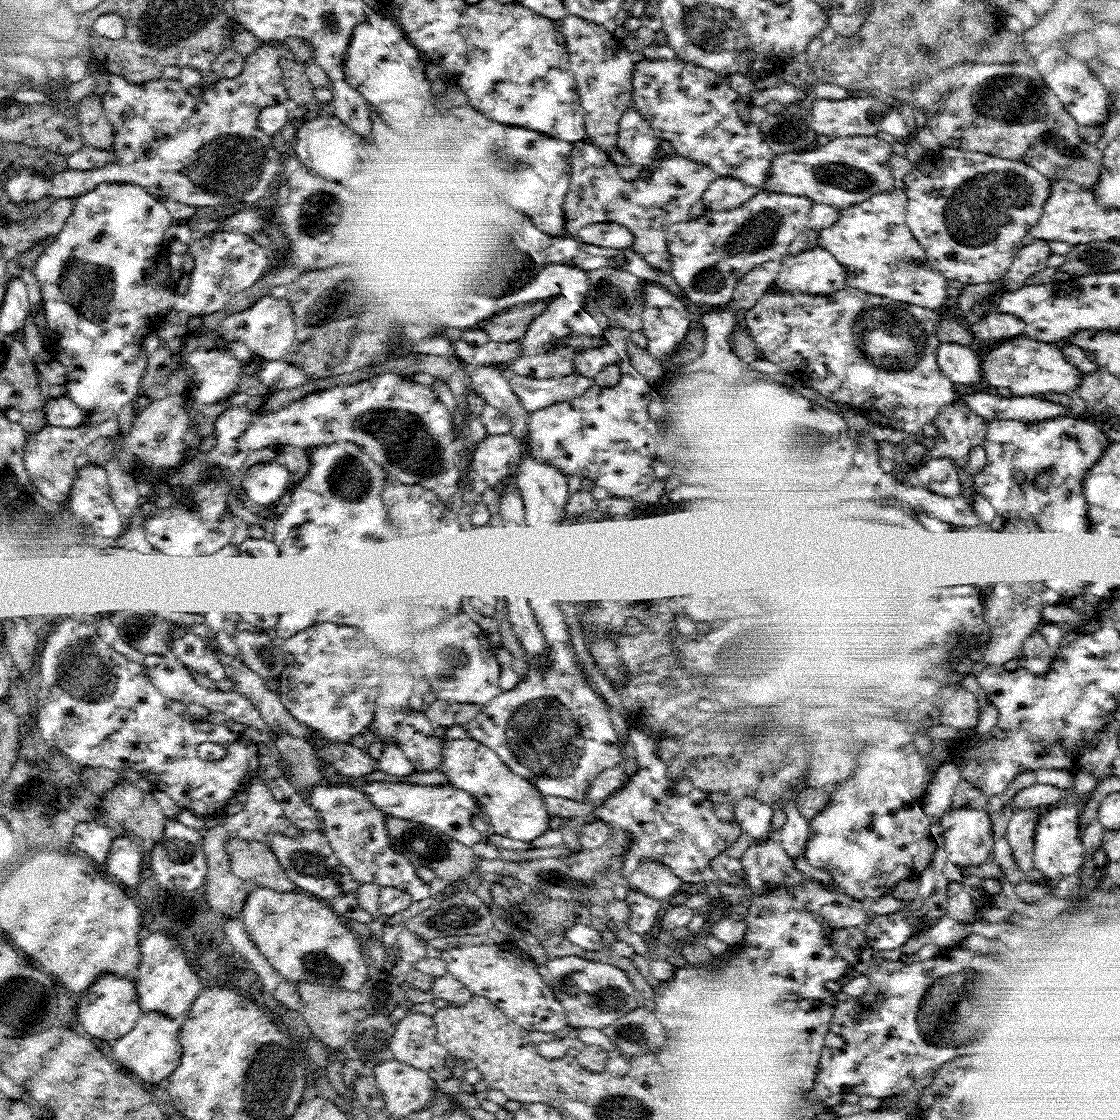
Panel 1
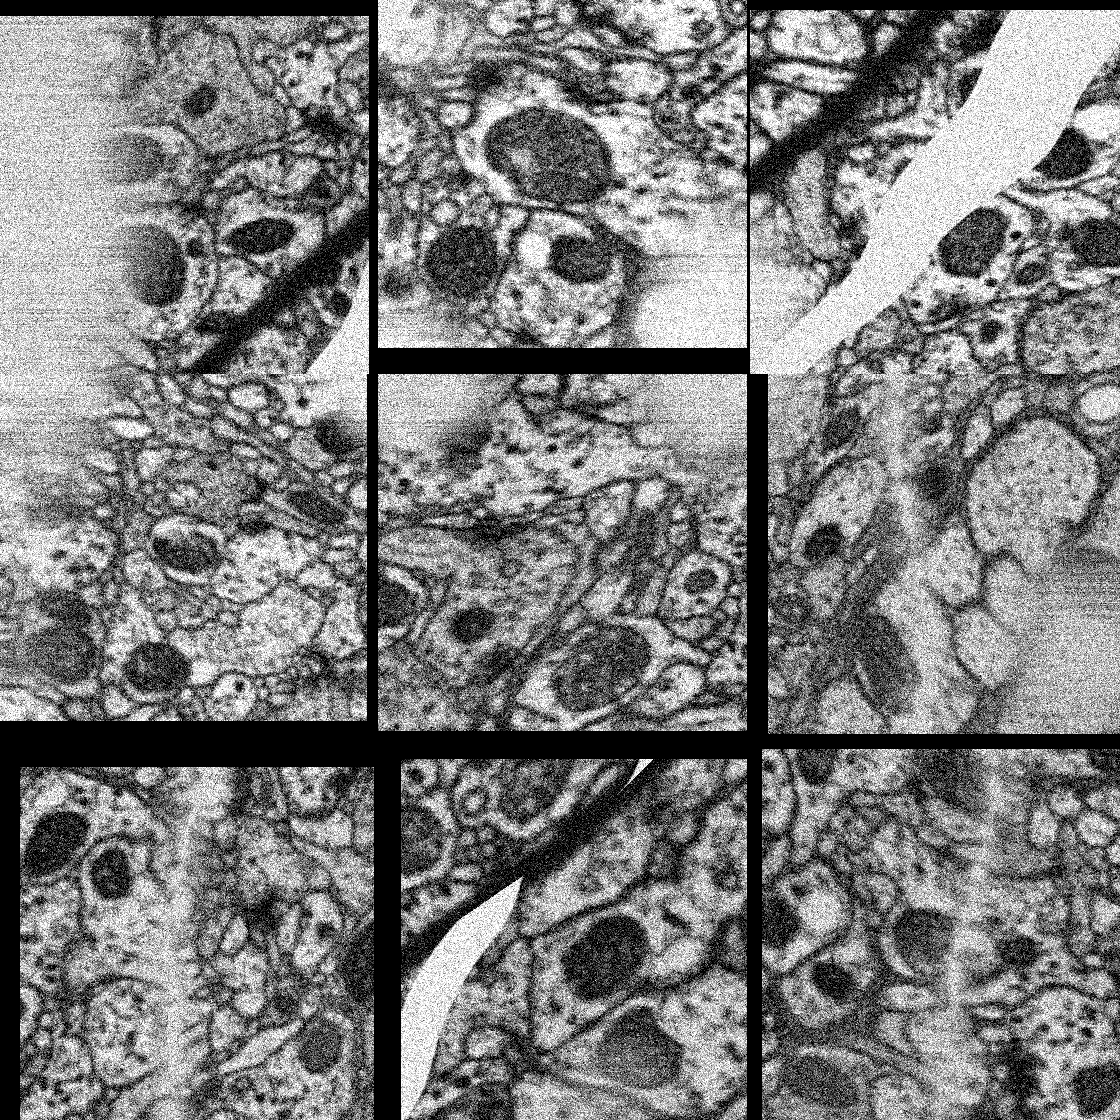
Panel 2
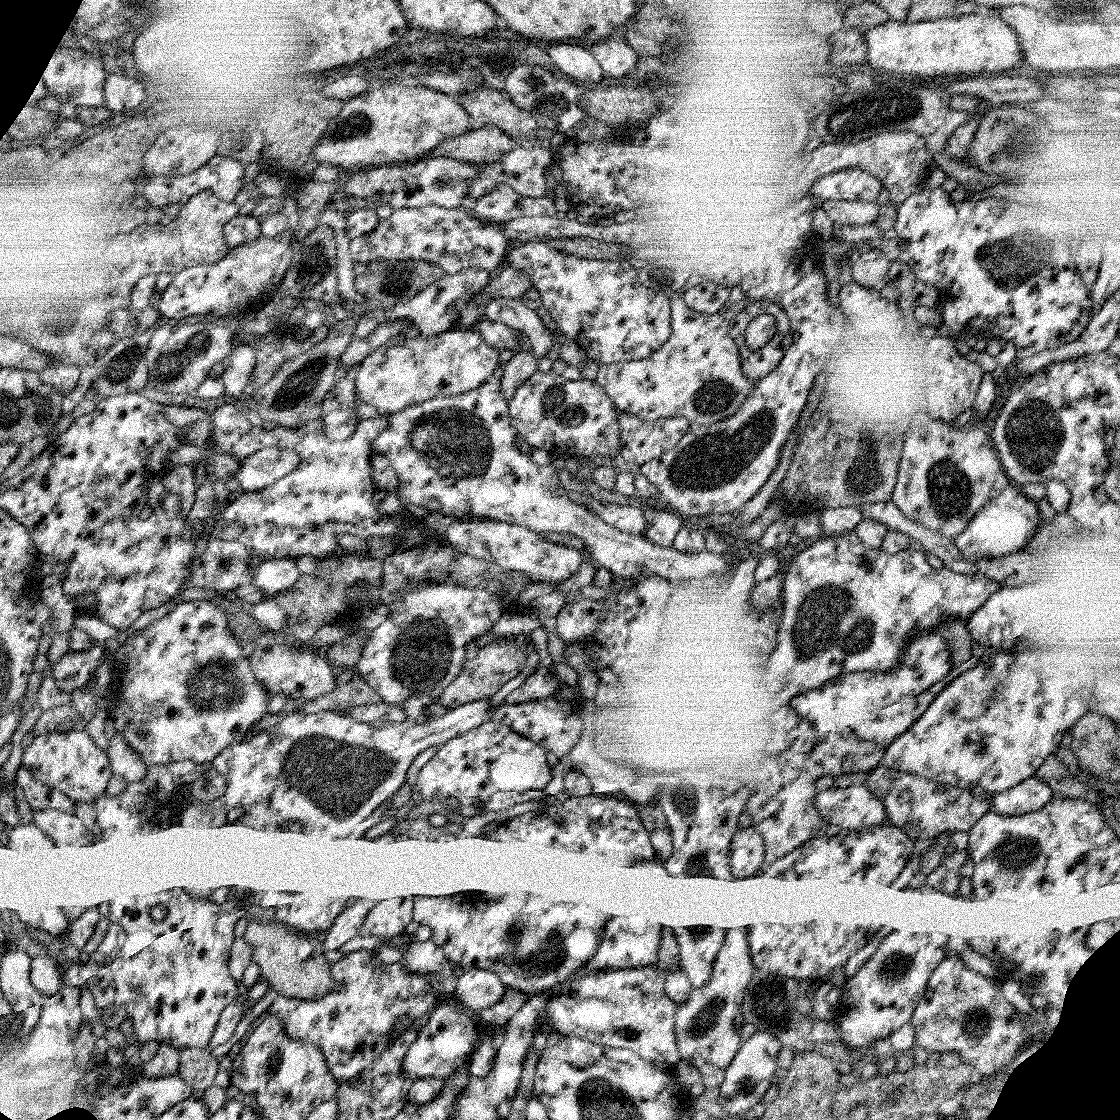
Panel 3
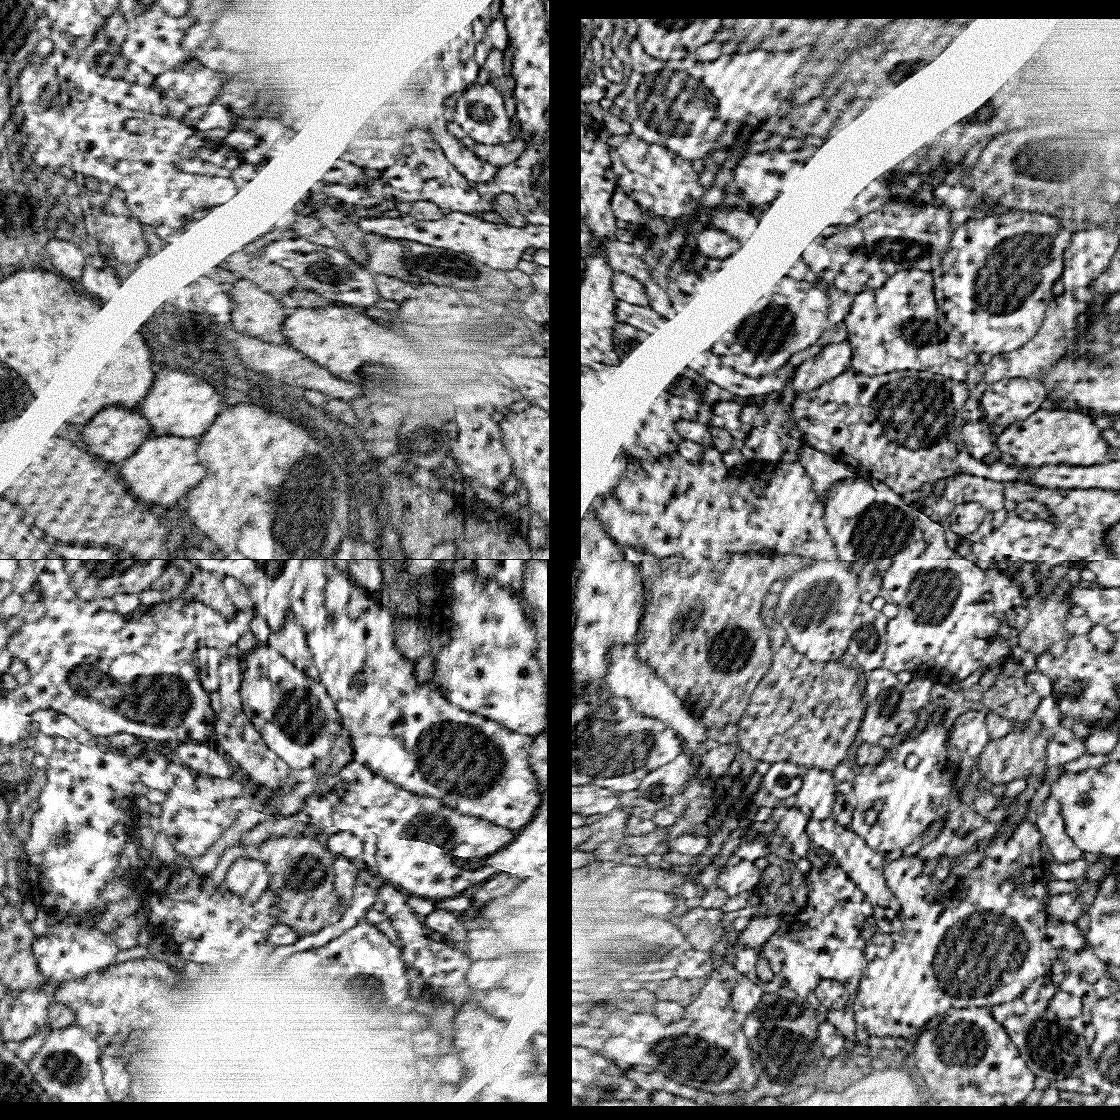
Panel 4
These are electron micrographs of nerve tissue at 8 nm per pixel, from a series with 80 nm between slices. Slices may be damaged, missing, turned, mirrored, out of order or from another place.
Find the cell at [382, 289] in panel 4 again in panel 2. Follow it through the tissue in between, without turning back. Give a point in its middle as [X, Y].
[773, 478]

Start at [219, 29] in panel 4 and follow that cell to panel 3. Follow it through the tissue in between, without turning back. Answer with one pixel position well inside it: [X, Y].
[708, 297]

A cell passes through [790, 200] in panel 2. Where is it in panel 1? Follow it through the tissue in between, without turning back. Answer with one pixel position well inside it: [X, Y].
[1015, 600]

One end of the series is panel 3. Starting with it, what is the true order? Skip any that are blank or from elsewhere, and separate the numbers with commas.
3, 1, 2, 4

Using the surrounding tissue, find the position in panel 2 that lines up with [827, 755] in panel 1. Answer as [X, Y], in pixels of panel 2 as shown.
[1008, 334]

